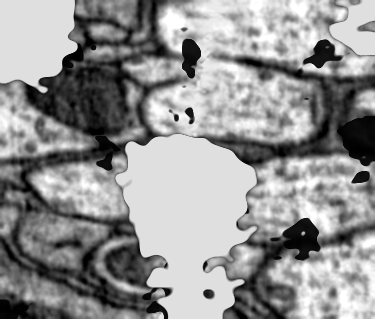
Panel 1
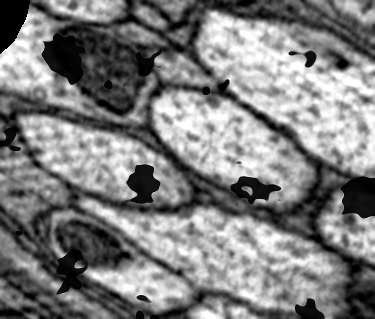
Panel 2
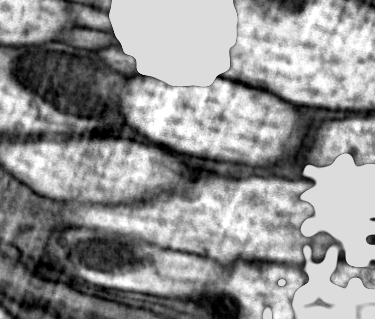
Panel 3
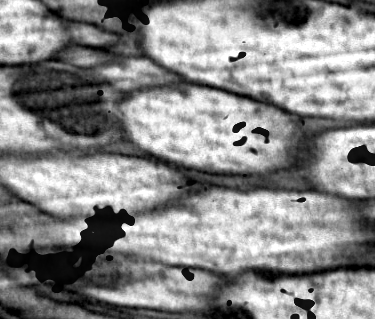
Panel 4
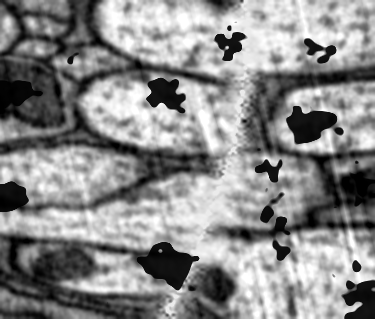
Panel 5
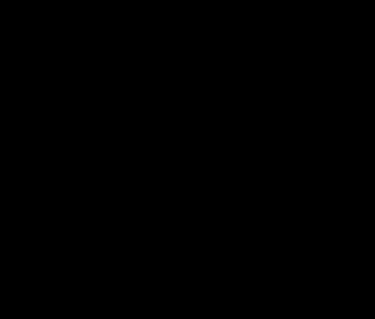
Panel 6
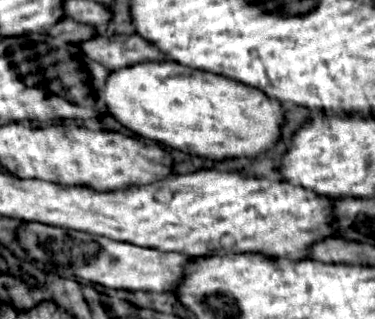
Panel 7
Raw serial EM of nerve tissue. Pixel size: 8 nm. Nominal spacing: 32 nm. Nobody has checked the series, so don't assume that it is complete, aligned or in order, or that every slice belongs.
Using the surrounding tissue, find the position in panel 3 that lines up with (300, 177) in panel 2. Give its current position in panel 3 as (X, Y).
(292, 127)

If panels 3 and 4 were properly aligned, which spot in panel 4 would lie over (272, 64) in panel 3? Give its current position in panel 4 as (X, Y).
(277, 76)

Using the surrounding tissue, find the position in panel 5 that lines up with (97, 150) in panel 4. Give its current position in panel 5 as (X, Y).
(63, 141)

